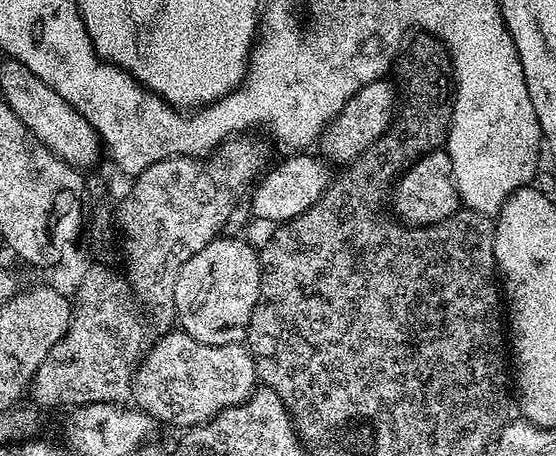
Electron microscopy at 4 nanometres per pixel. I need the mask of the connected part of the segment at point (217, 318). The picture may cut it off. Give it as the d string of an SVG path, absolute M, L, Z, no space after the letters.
M220 236L214 238L197 256L193 256L179 269L175 281L175 304L173 313L179 317L178 325L183 333L193 336L201 344L224 346L234 342L242 343L247 336L247 325L253 308L259 299L259 250L239 238Z

